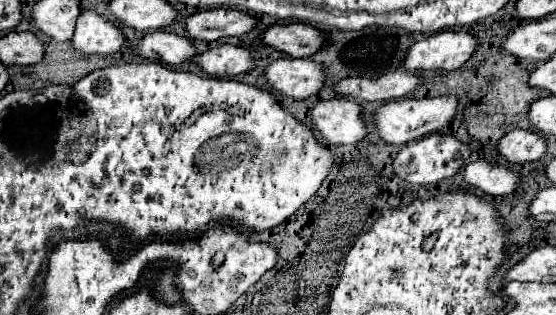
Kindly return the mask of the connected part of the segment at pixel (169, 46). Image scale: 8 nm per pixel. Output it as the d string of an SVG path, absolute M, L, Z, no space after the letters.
M163 30L145 34L139 40L139 44L135 44L135 48L139 48L139 54L143 58L149 58L153 62L167 64L167 66L183 64L197 54L197 48L193 46L189 38L183 38L171 32L163 32Z

